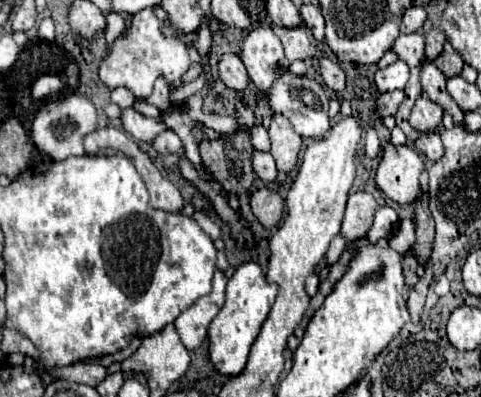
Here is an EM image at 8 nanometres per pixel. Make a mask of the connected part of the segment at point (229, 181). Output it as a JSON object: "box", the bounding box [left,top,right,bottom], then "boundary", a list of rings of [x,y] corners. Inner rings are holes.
{"box":[199,98,255,196],"boundary":[[[237,98],[235,102],[237,108],[237,122],[241,126],[241,132],[233,132],[233,134],[221,134],[219,140],[201,140],[199,144],[199,152],[201,152],[201,160],[203,164],[213,172],[213,176],[223,184],[223,188],[235,196],[245,194],[253,180],[255,180],[255,172],[251,168],[251,156],[253,156],[253,146],[251,146],[251,128],[255,126],[255,114],[253,108],[247,106],[243,100]]]}

